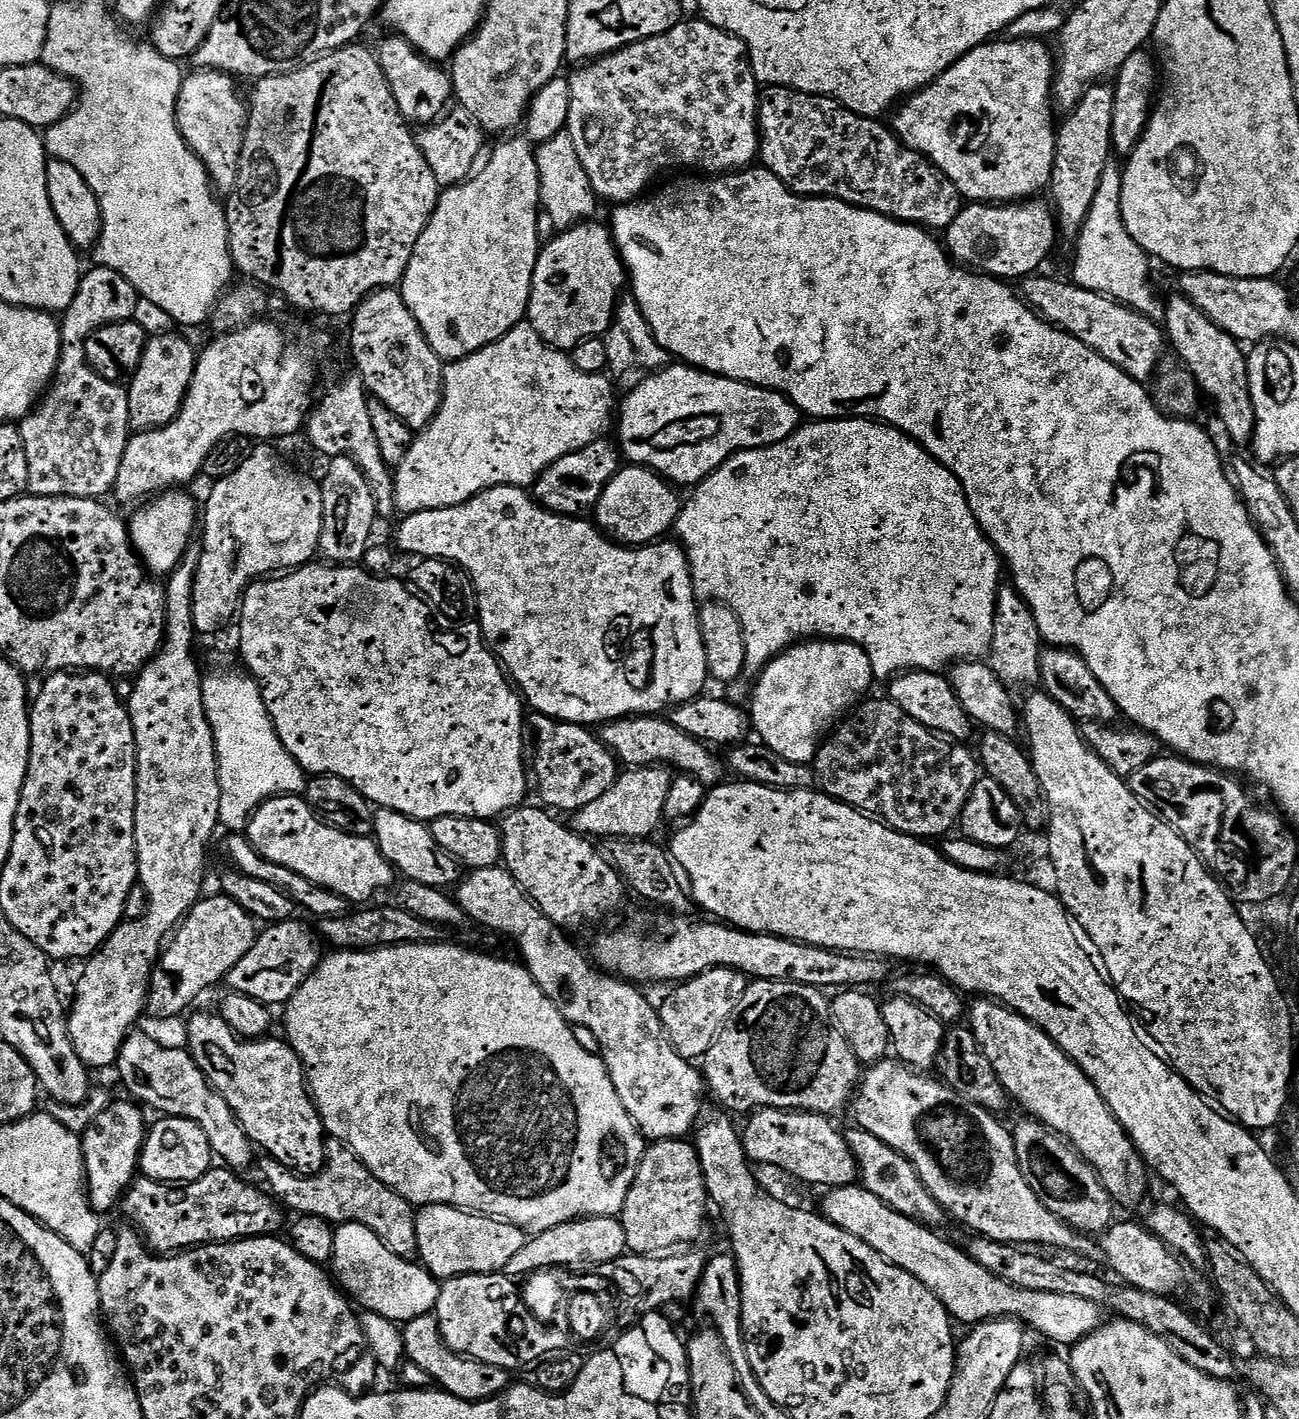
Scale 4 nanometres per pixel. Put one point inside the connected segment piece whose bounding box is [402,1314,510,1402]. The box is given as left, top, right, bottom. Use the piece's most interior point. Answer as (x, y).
(468, 1379)

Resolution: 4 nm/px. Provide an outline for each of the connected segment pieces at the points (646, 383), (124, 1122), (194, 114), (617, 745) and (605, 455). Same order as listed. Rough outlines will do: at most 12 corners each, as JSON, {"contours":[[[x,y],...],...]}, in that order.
{"contours":[[[683,362],[621,404],[629,465],[695,486],[802,424],[781,392]],[[117,1099],[82,1133],[88,1200],[117,1207],[138,1176],[145,1109]],[[192,70],[176,125],[213,189],[235,189],[248,105],[227,72]],[[659,715],[603,725],[629,769],[667,766],[705,786],[725,779],[709,745]],[[595,440],[558,458],[530,495],[559,516],[591,513],[622,467],[617,445]]]}

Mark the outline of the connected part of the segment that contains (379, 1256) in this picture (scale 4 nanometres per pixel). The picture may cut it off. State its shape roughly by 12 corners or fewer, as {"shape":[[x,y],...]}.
{"shape":[[366,1226],[335,1229],[330,1272],[364,1310],[435,1309],[441,1281]]}

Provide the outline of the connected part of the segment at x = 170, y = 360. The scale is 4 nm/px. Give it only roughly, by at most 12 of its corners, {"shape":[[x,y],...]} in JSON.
{"shape":[[172,332],[147,341],[126,384],[128,426],[178,414],[198,352]]}

